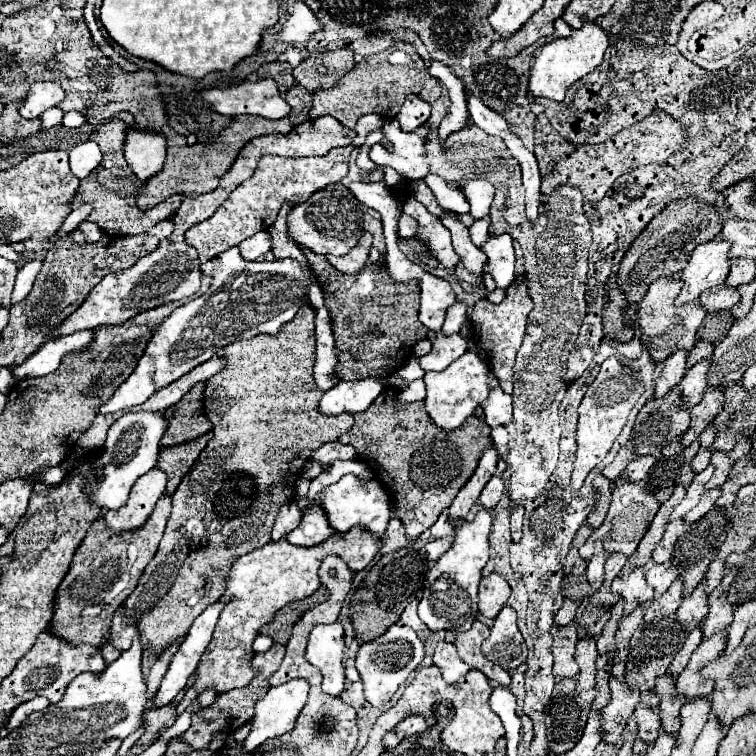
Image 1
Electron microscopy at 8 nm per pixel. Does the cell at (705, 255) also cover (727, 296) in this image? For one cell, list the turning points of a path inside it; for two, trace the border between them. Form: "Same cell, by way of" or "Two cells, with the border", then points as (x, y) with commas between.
Two cells, with the border (700, 298), (700, 295), (702, 295), (702, 293), (706, 292), (708, 289), (713, 289), (718, 285), (725, 284)

